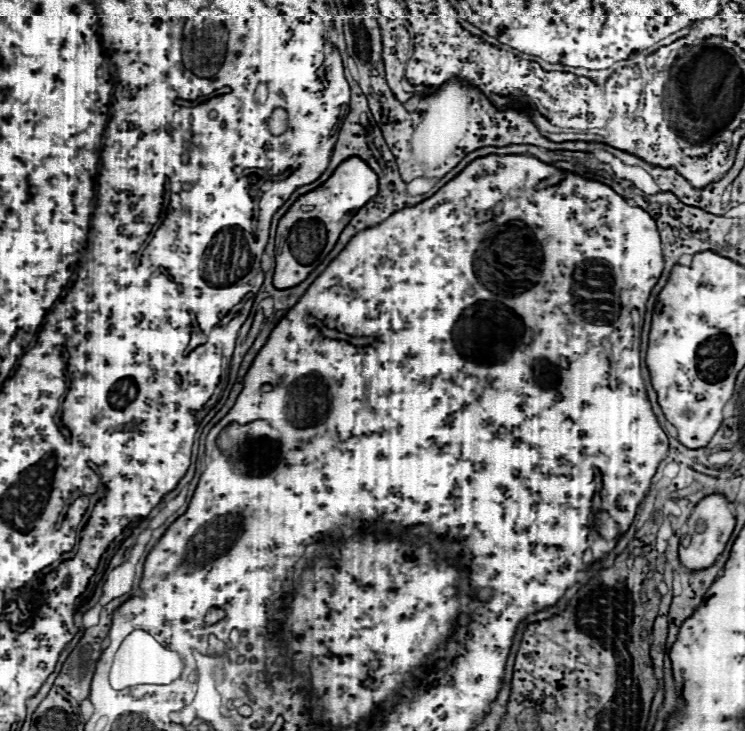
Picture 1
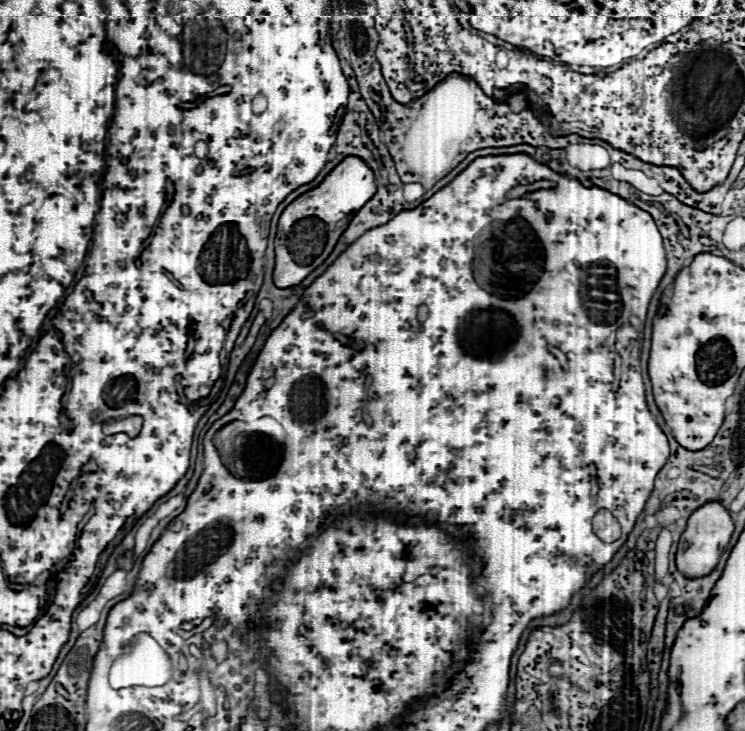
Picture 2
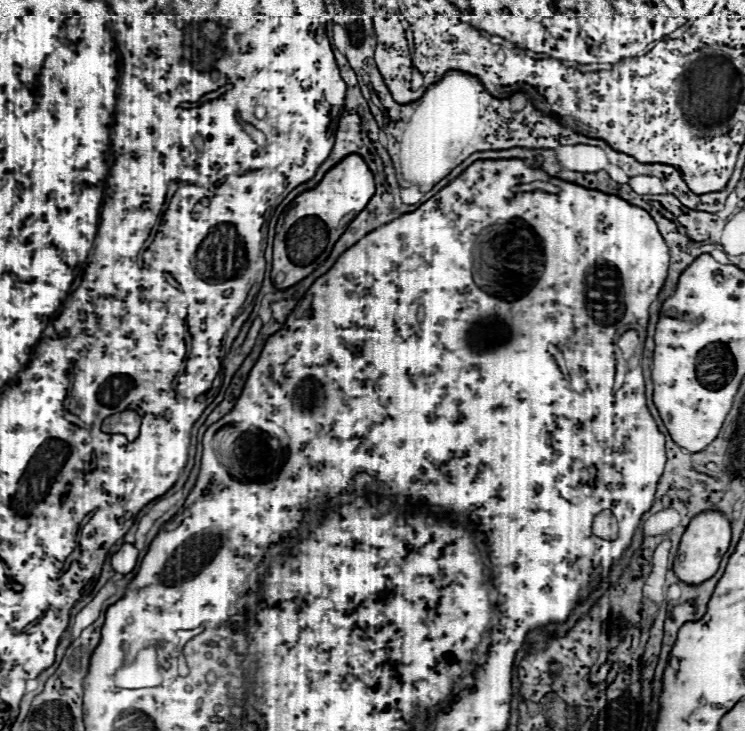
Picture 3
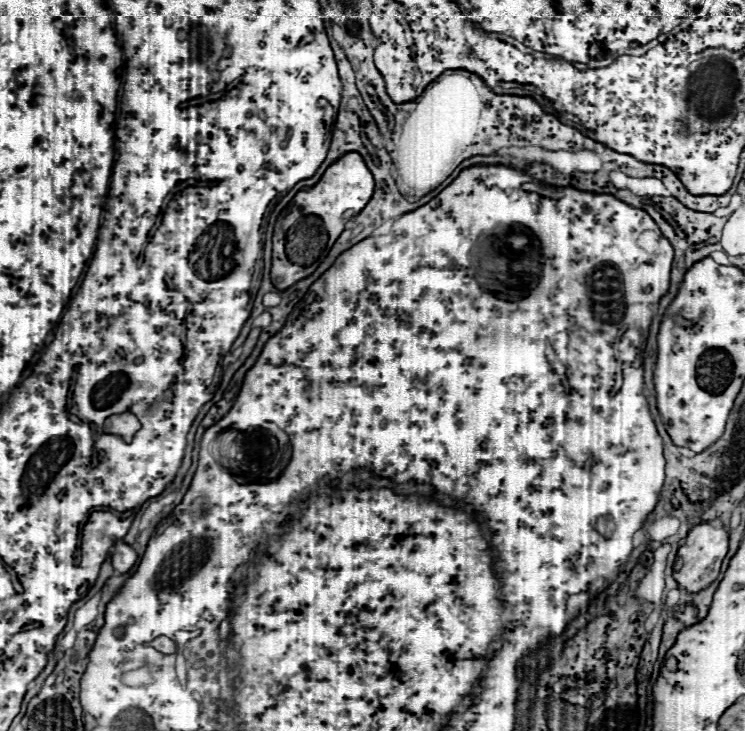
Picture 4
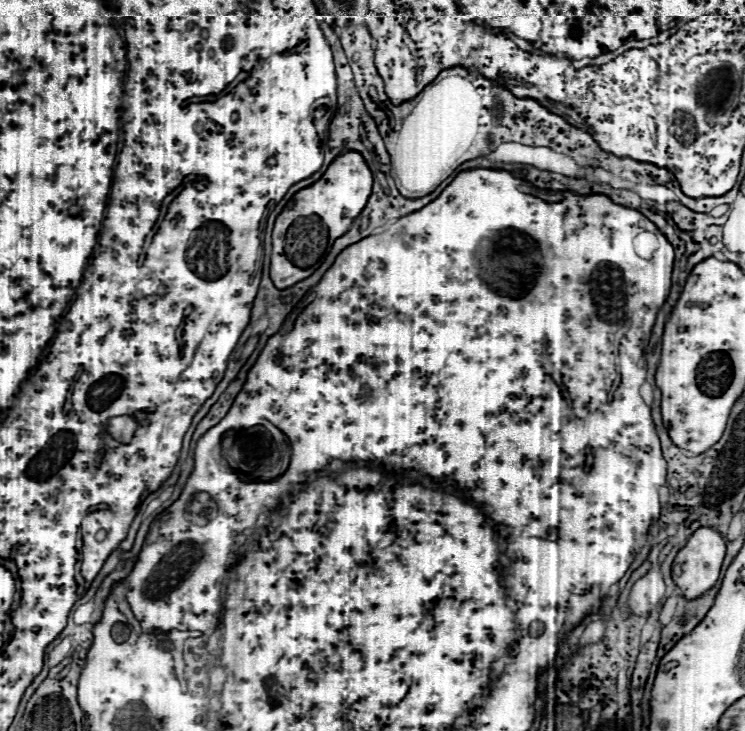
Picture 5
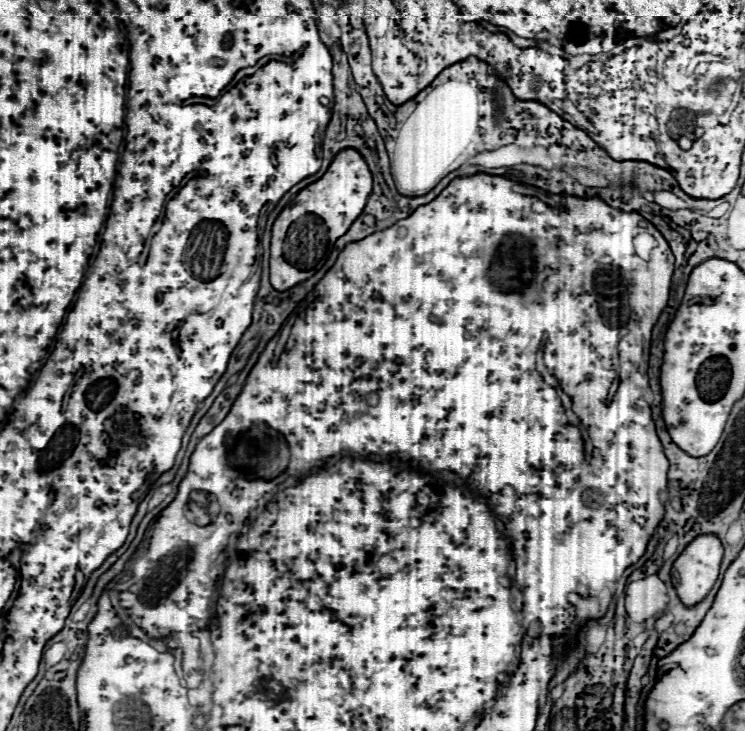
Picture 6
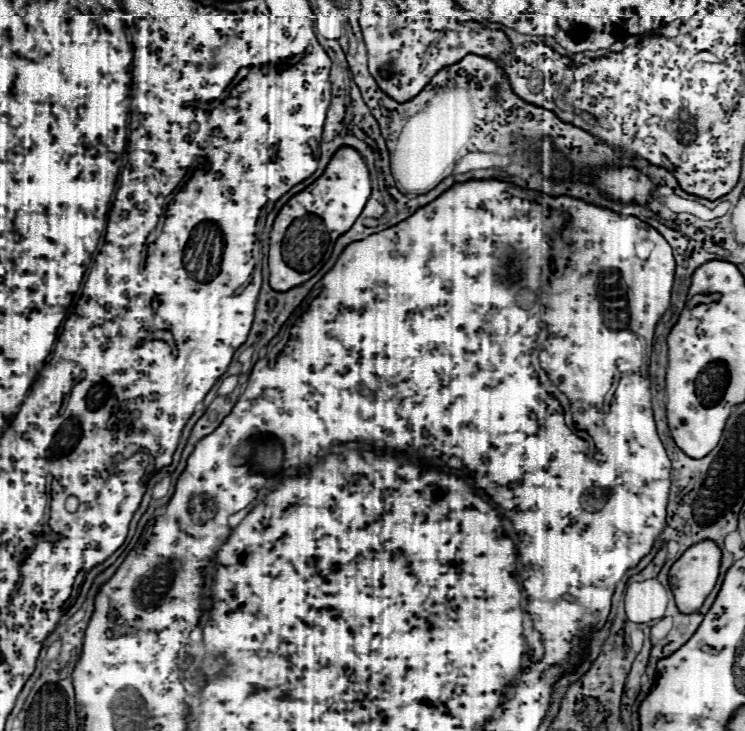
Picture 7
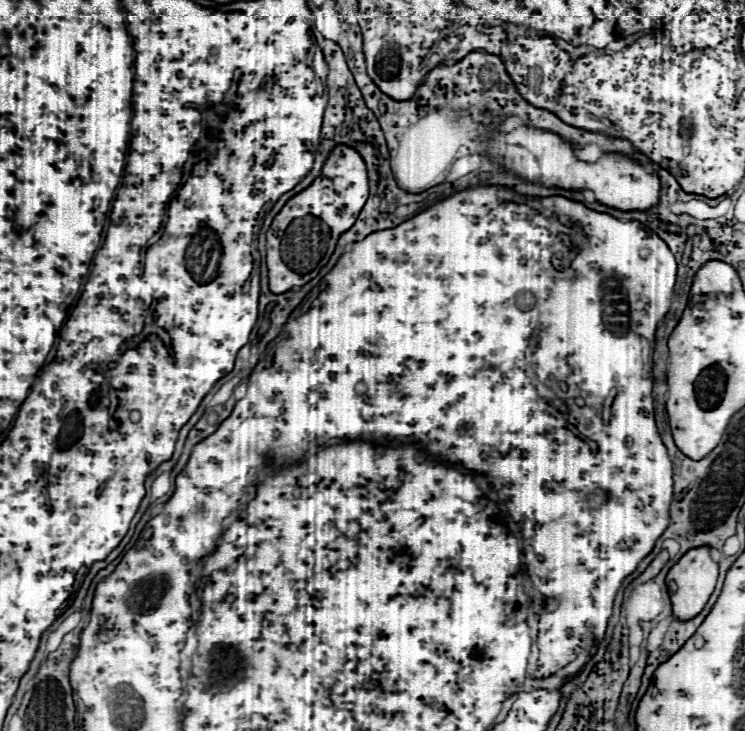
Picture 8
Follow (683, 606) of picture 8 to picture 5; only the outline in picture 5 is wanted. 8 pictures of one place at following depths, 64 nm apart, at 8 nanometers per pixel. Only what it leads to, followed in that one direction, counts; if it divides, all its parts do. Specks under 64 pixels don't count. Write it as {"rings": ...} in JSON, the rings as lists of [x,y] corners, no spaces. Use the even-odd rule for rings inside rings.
{"rings":[[[698,528],[688,544],[678,552],[678,556],[674,558],[674,566],[672,566],[672,580],[676,582],[676,586],[680,588],[682,596],[686,600],[696,600],[696,596],[702,596],[704,592],[708,592],[708,588],[712,588],[720,576],[720,566],[726,554],[726,542],[720,536],[718,530],[714,528]]]}

